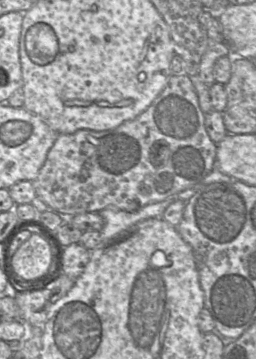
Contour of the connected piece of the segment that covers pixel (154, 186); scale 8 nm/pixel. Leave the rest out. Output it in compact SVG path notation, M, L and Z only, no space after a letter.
M172 75L164 90L143 113L118 127L106 131L82 129L72 134L58 134L33 185L37 197L64 218L105 208L133 212L198 184L216 167L216 153L217 144L206 131L205 113L199 106L191 77Z

